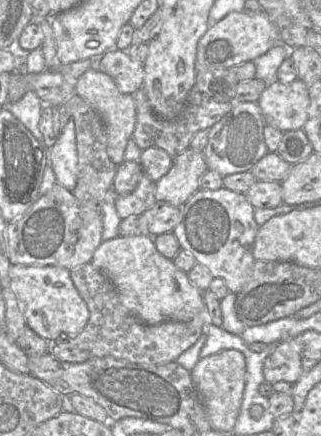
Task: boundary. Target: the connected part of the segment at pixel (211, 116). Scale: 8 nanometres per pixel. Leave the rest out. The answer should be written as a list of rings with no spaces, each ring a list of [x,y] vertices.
[[[196,85],[189,92],[181,112],[171,120],[163,120],[155,115],[143,87],[131,94],[136,107],[136,124],[132,139],[142,150],[158,147],[165,150],[172,158],[189,148],[193,135],[203,129],[210,129],[232,109],[233,102],[217,101],[202,94]]]

